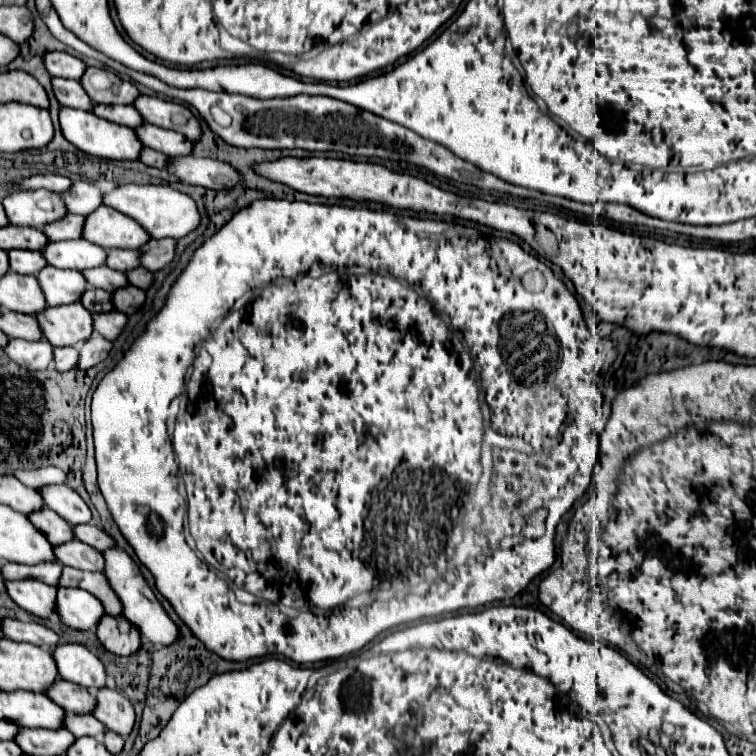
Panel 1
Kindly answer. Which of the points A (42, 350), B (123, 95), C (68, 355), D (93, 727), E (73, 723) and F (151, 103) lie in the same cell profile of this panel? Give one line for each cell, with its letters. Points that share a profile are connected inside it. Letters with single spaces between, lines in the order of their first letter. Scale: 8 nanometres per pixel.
A
B
C
D E
F

